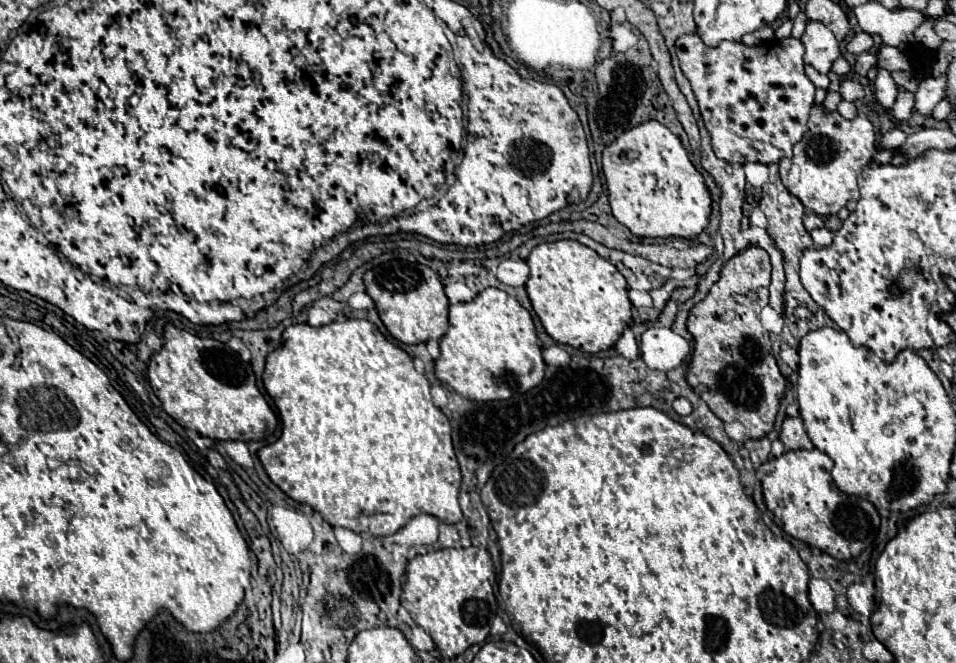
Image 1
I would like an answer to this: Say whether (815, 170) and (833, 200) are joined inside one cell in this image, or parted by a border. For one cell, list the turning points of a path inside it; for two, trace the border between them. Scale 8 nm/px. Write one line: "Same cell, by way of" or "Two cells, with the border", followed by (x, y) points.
Same cell, by way of (825, 197)

